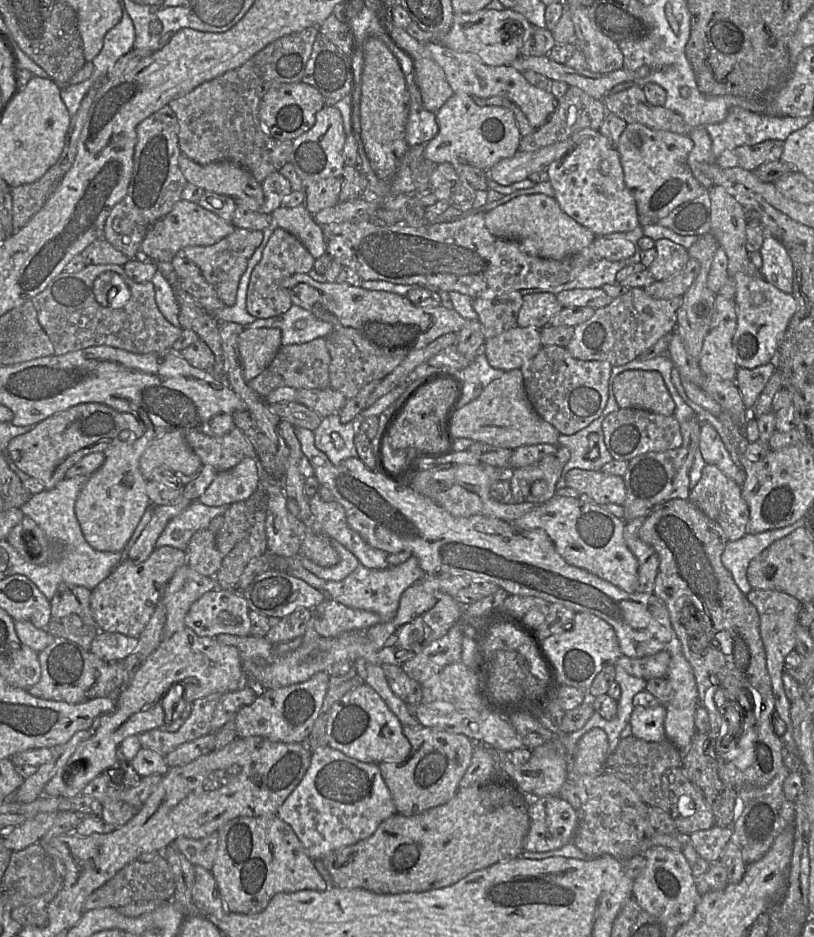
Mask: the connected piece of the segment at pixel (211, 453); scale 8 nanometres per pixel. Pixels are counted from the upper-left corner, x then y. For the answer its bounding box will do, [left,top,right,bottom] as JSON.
[184,427,257,472]

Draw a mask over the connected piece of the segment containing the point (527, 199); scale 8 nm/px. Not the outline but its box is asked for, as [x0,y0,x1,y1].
[485,194,595,260]

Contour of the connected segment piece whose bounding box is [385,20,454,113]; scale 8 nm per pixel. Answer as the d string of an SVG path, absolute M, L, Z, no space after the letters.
M390 20L385 28L395 44L413 59L412 65L423 106L436 113L454 94L443 69L431 58L425 45L409 35L405 29L393 25Z

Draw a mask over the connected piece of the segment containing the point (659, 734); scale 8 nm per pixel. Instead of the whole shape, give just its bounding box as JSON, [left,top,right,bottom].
[630,704,667,742]

